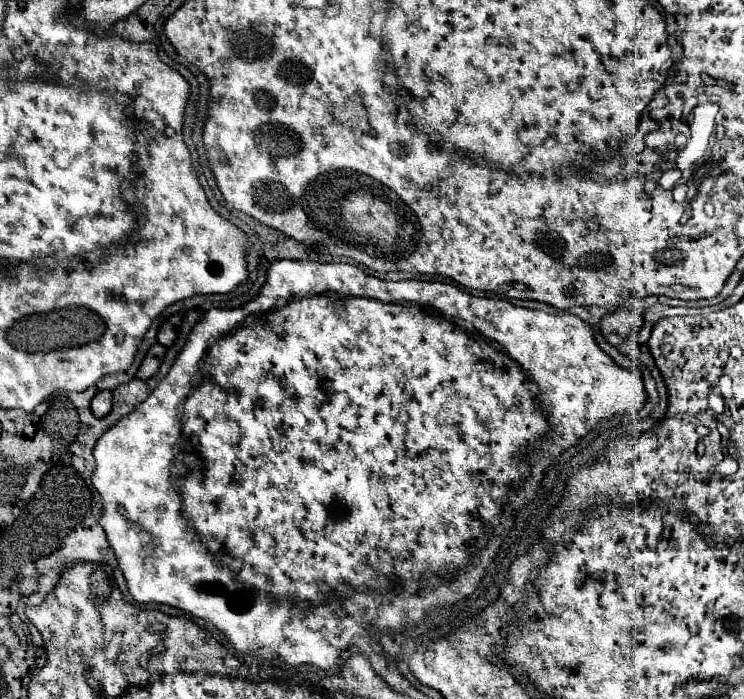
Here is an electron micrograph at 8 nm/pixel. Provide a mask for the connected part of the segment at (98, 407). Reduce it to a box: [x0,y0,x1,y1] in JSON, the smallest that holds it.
[90,391,112,417]

